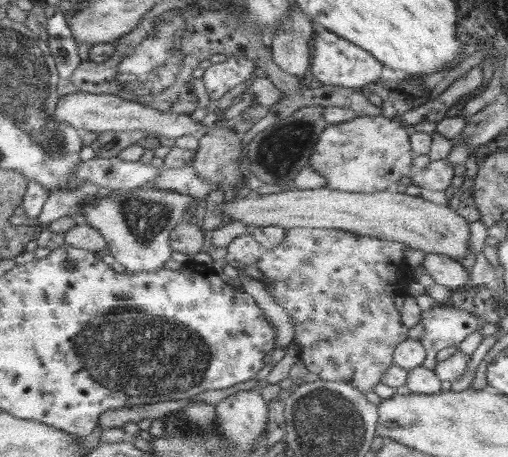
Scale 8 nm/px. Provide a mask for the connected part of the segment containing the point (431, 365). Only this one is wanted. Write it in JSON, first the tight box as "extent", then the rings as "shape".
{"extent":[420,304,478,370],"shape":[[[443,304],[425,310],[420,321],[424,327],[420,341],[427,351],[427,359],[422,366],[433,370],[438,363],[437,353],[447,347],[457,348],[469,333],[475,331],[478,321],[471,312]]]}

